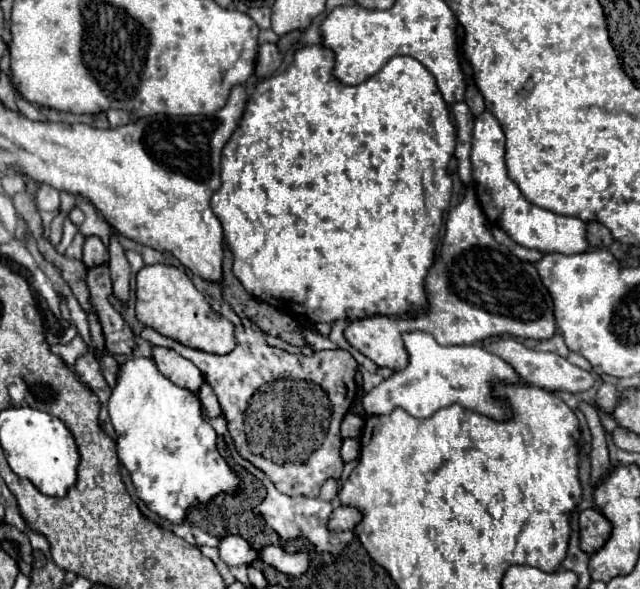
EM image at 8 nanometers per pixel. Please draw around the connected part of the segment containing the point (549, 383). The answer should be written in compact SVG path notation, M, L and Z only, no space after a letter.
M501 338L499 342L493 342L485 348L491 350L493 354L501 356L505 362L509 362L515 368L515 372L523 378L523 382L527 382L531 386L537 386L537 388L543 388L543 390L549 390L549 392L557 392L557 390L561 390L561 392L585 392L595 384L595 376L591 372L569 364L563 356L559 356L555 352L529 350L513 338Z

